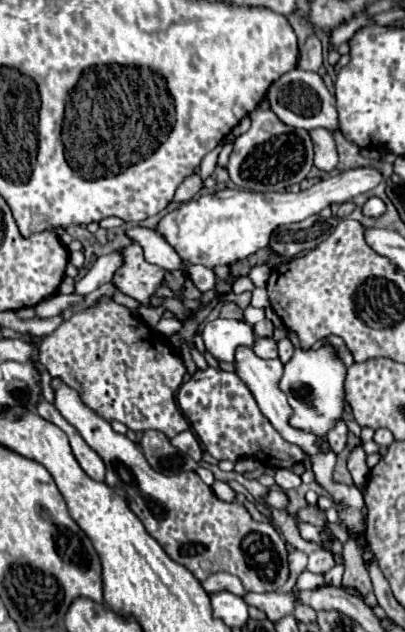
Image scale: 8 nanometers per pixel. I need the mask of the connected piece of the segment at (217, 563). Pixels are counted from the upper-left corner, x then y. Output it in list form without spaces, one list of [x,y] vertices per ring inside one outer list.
[[[52,380],[54,392],[56,392],[56,408],[58,412],[80,432],[80,436],[86,440],[86,444],[104,460],[106,464],[106,484],[116,492],[126,496],[130,510],[142,520],[146,532],[164,548],[164,552],[178,564],[186,566],[198,580],[208,578],[214,572],[230,572],[240,578],[246,592],[276,592],[280,586],[286,584],[290,578],[290,566],[288,566],[288,550],[284,538],[276,532],[276,528],[268,522],[256,522],[248,514],[248,510],[238,502],[224,502],[220,500],[212,488],[208,488],[196,472],[182,472],[180,476],[164,476],[150,468],[144,454],[138,450],[138,446],[128,440],[126,436],[112,430],[112,426],[100,418],[96,412],[86,408],[78,394],[68,388],[60,380]]]

